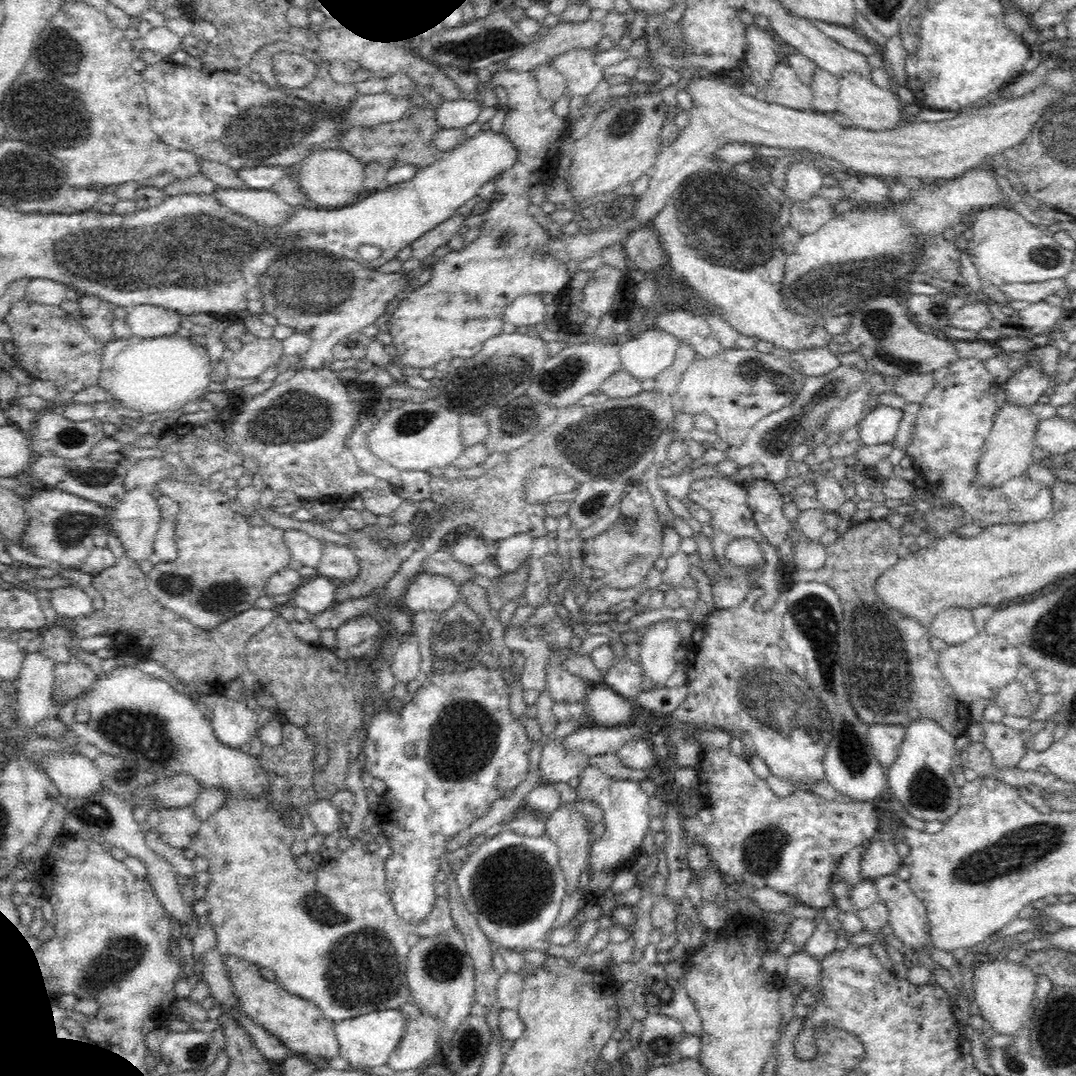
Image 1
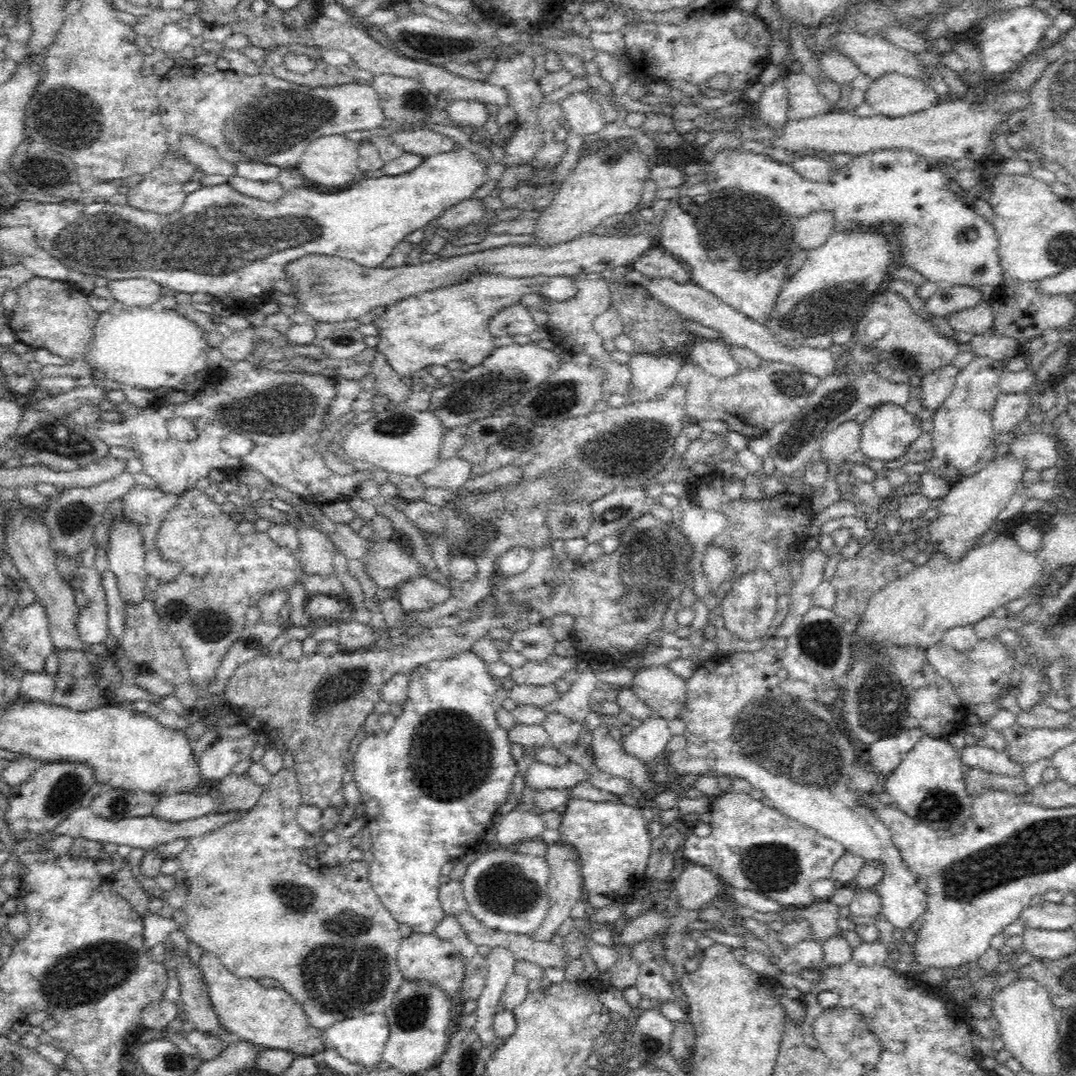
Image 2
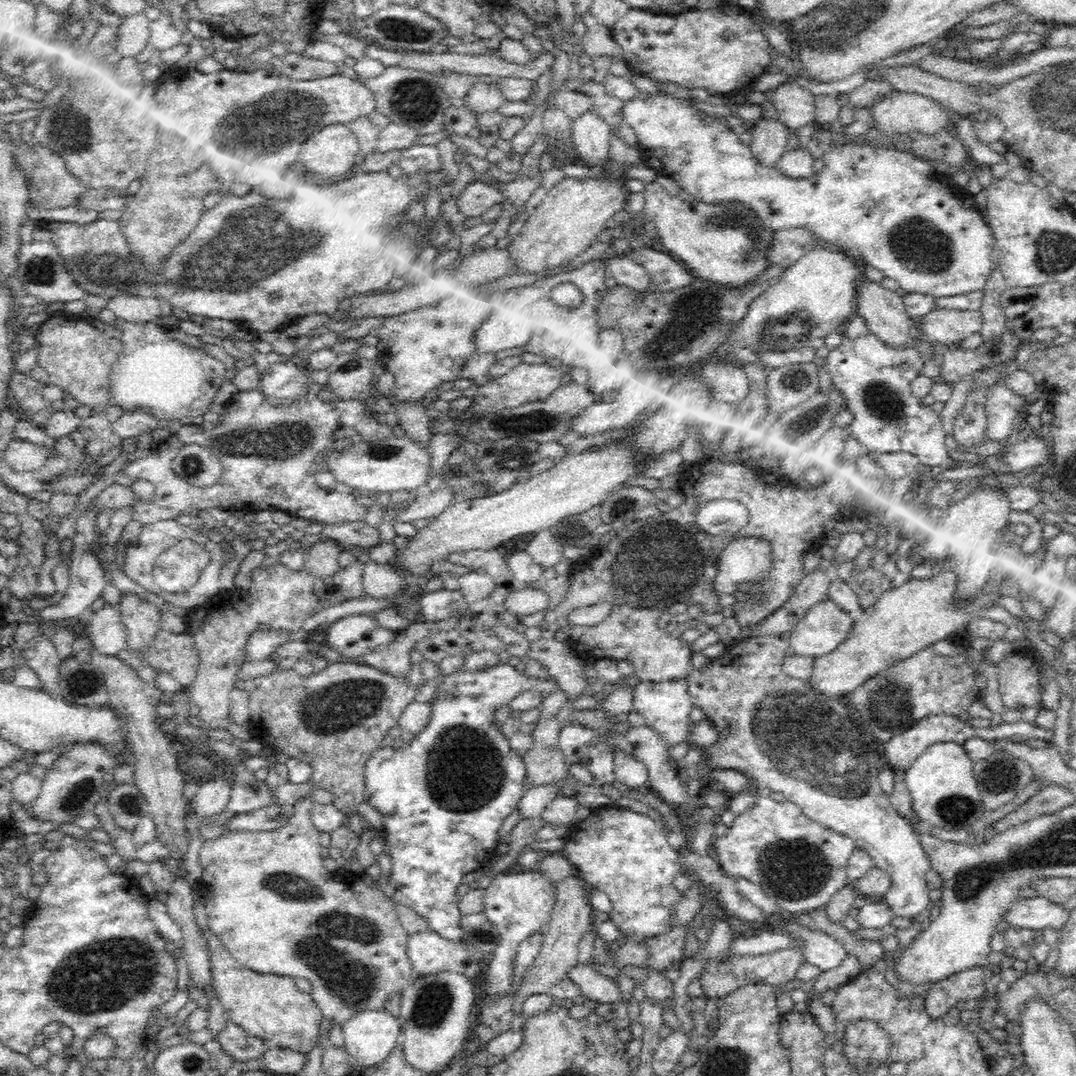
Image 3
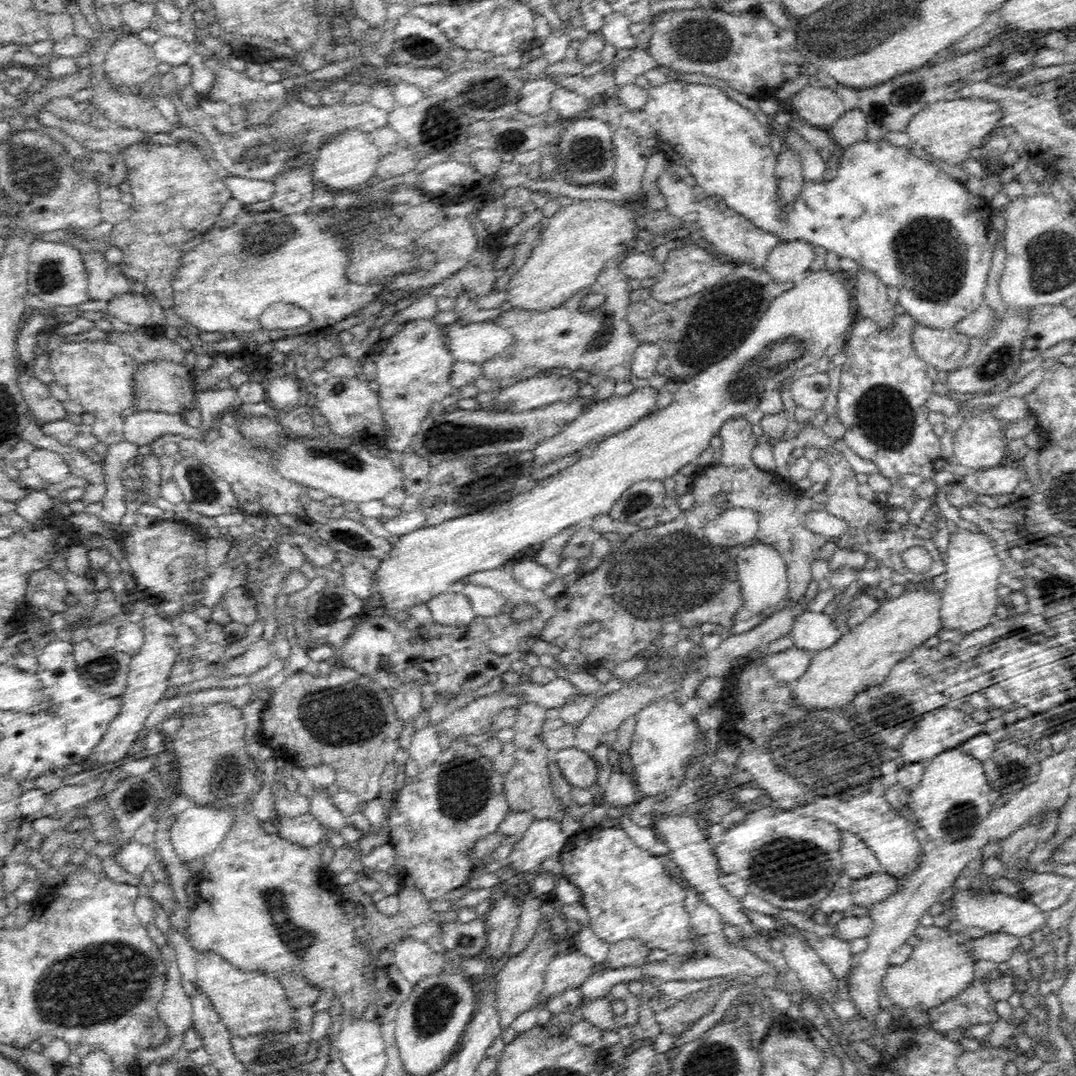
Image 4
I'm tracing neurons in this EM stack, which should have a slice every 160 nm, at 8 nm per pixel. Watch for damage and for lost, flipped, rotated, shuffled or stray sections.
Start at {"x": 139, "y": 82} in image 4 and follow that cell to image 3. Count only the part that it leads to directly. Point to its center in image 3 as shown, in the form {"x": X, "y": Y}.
{"x": 134, "y": 37}

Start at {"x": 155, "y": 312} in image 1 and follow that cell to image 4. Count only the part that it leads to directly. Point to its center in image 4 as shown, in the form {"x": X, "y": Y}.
{"x": 134, "y": 310}

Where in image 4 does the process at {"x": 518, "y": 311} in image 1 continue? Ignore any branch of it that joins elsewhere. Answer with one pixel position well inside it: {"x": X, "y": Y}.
{"x": 477, "y": 343}

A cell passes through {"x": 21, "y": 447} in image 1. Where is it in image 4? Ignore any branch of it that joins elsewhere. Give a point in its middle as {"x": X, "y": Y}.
{"x": 49, "y": 464}

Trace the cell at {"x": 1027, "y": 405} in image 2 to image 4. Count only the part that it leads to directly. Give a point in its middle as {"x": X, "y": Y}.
{"x": 981, "y": 444}

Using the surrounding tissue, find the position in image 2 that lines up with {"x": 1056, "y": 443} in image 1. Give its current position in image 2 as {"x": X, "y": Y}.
{"x": 1055, "y": 451}

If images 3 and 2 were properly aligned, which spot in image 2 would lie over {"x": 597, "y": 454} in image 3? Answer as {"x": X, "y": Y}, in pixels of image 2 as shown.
{"x": 597, "y": 450}

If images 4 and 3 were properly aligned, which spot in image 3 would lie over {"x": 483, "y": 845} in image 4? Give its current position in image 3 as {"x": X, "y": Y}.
{"x": 492, "y": 837}

